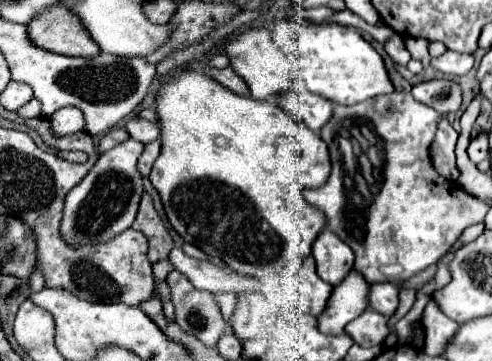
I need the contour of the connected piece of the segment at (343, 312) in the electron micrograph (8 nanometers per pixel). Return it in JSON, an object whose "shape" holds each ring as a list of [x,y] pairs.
{"shape":[[[349,272],[349,276],[333,288],[325,312],[317,316],[317,330],[323,334],[343,334],[345,324],[367,310],[367,286],[369,284],[363,280],[363,276],[357,276],[357,272]]]}

